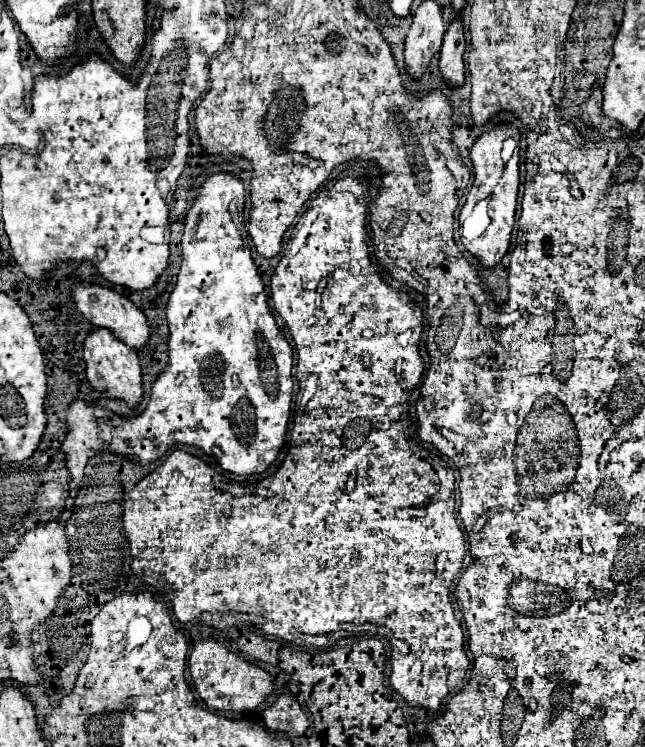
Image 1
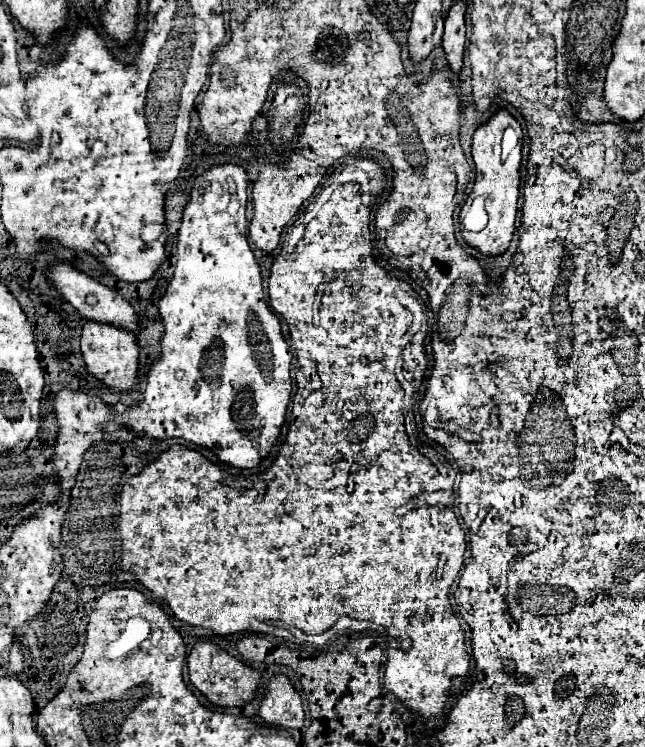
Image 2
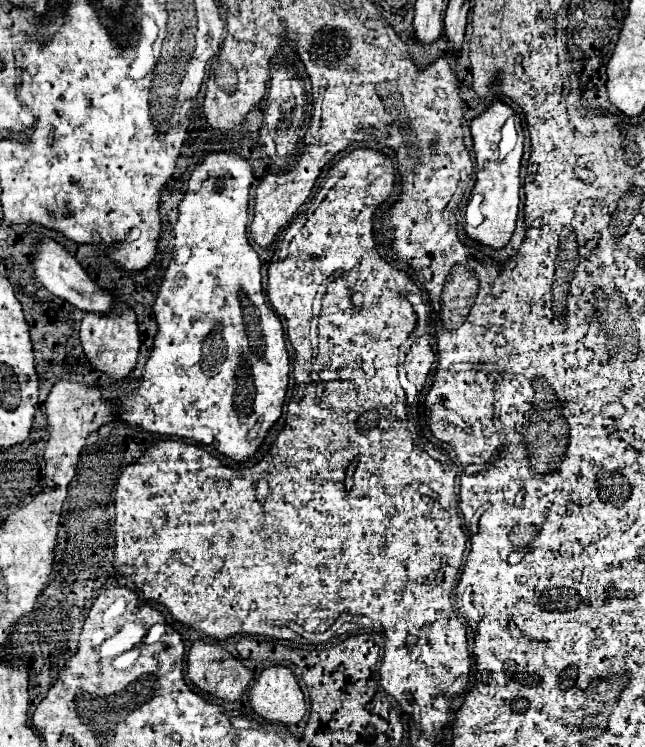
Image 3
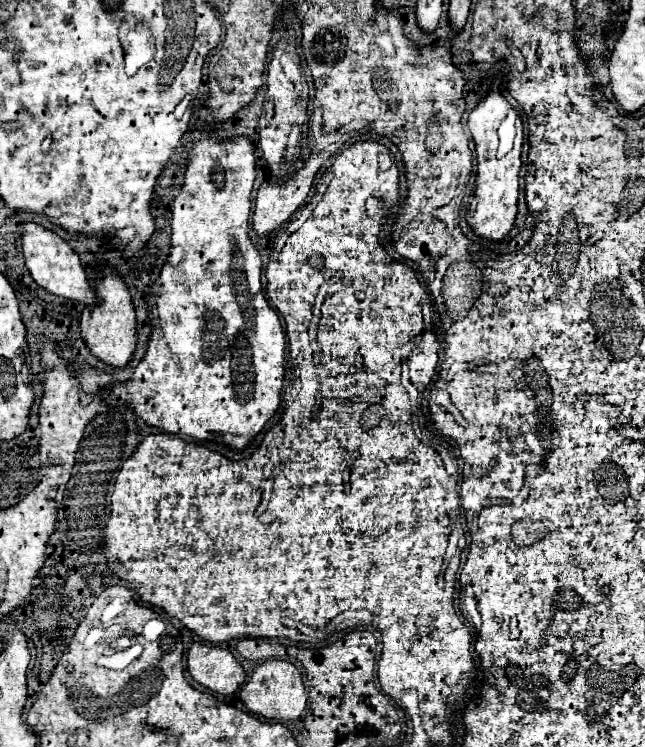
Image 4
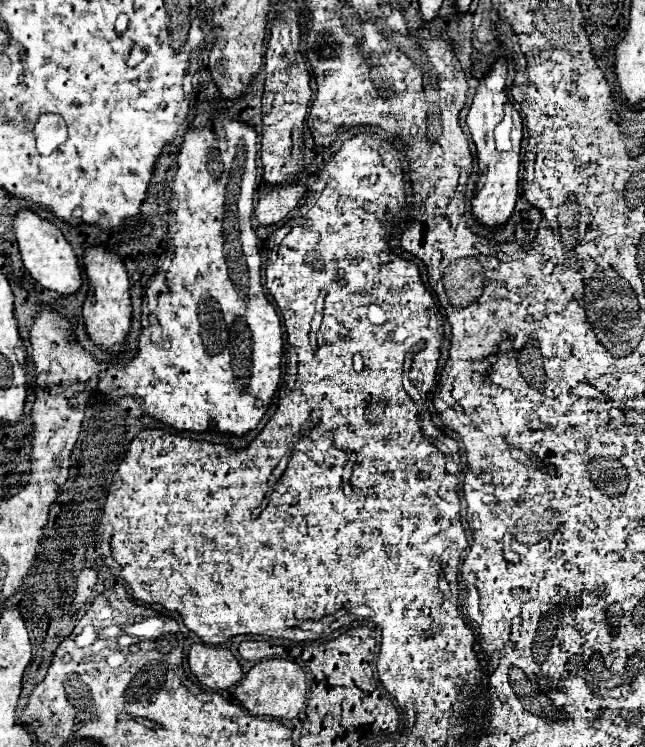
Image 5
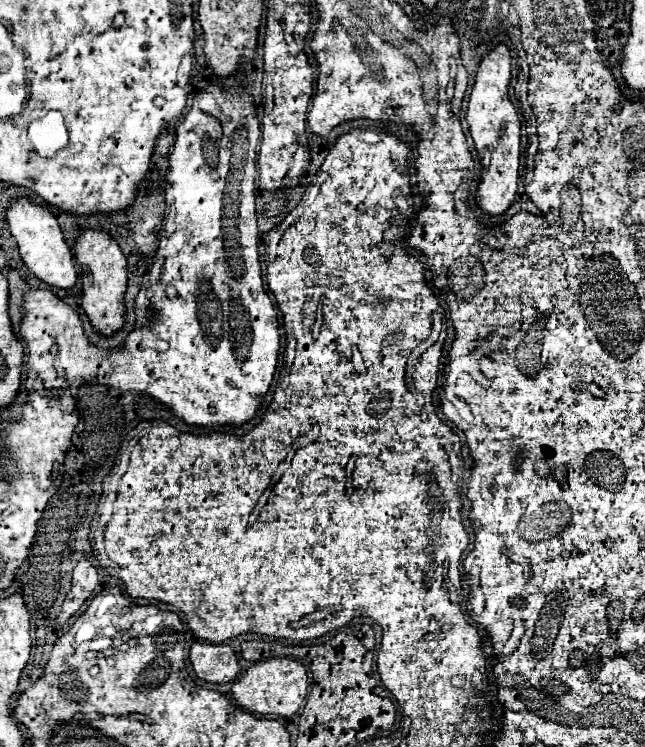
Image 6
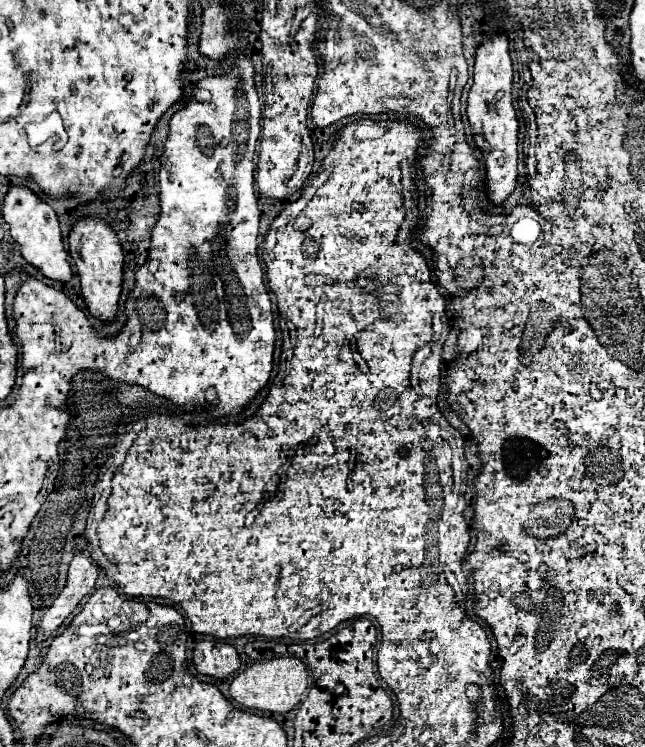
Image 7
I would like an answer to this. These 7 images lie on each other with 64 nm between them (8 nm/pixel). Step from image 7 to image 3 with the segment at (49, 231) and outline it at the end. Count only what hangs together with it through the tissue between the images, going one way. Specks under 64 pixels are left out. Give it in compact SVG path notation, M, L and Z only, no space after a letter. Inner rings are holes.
M44 238L42 242L36 244L36 254L32 258L32 266L36 272L36 278L40 280L40 284L44 288L48 288L54 296L70 302L72 306L76 306L82 312L100 312L100 314L110 314L112 306L114 306L114 298L112 294L108 294L106 290L102 290L84 270L82 266L76 262L76 258L66 252L58 242Z

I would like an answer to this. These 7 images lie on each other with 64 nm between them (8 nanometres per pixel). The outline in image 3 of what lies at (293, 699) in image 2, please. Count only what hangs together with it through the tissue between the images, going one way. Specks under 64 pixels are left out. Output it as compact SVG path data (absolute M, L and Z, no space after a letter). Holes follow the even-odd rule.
M260 674L250 686L248 698L258 716L268 722L298 724L306 714L304 694L294 674Z

